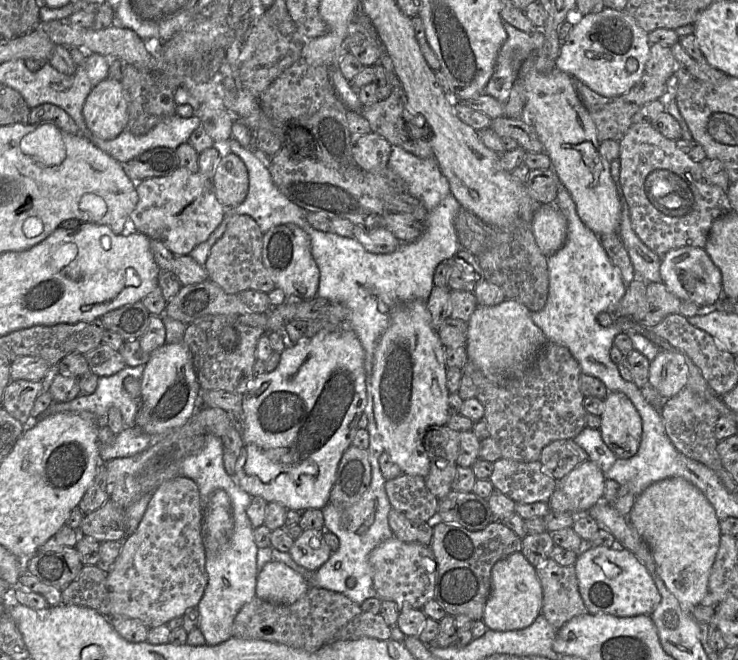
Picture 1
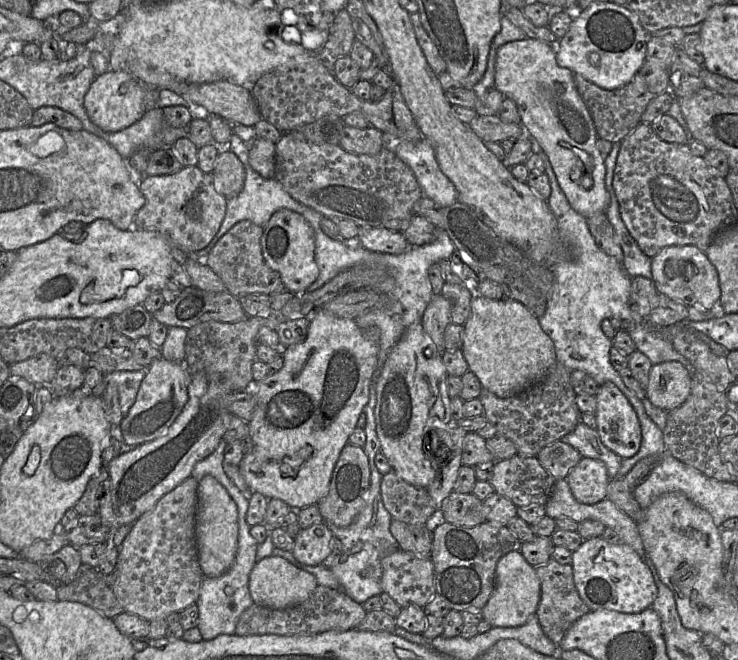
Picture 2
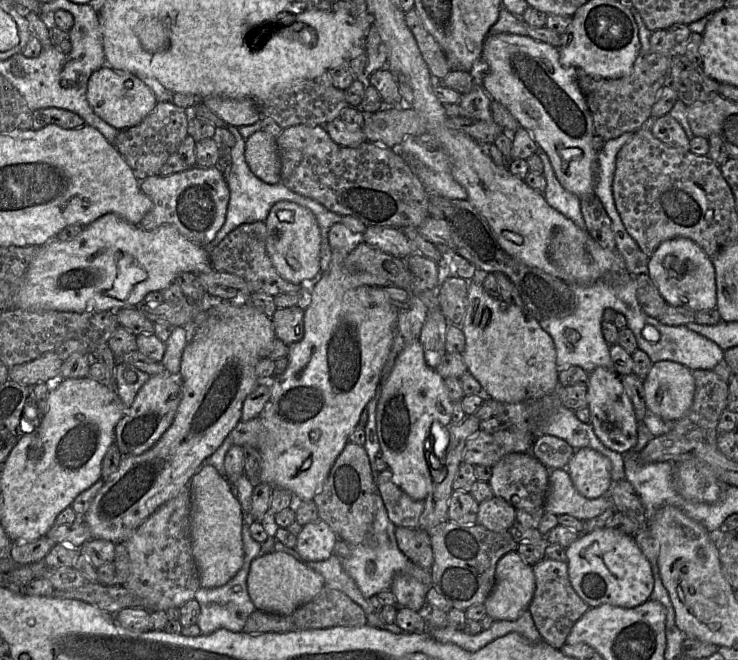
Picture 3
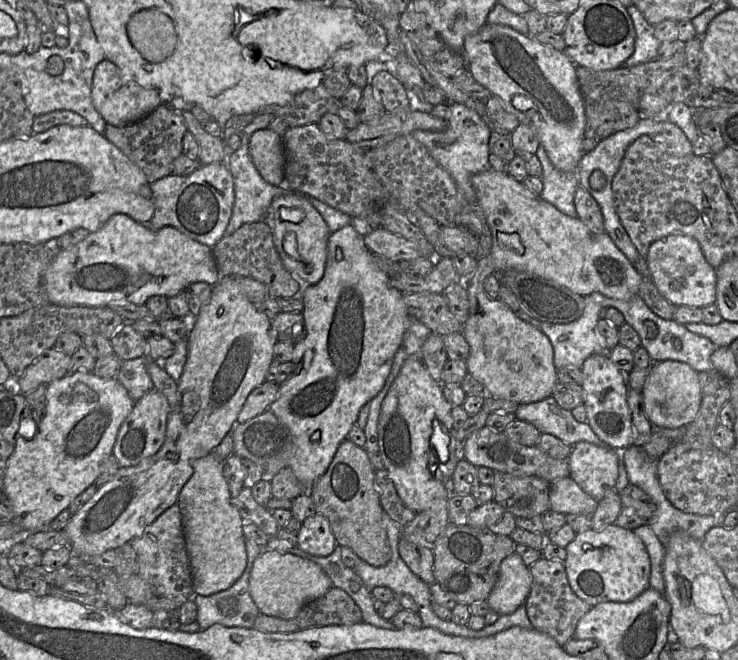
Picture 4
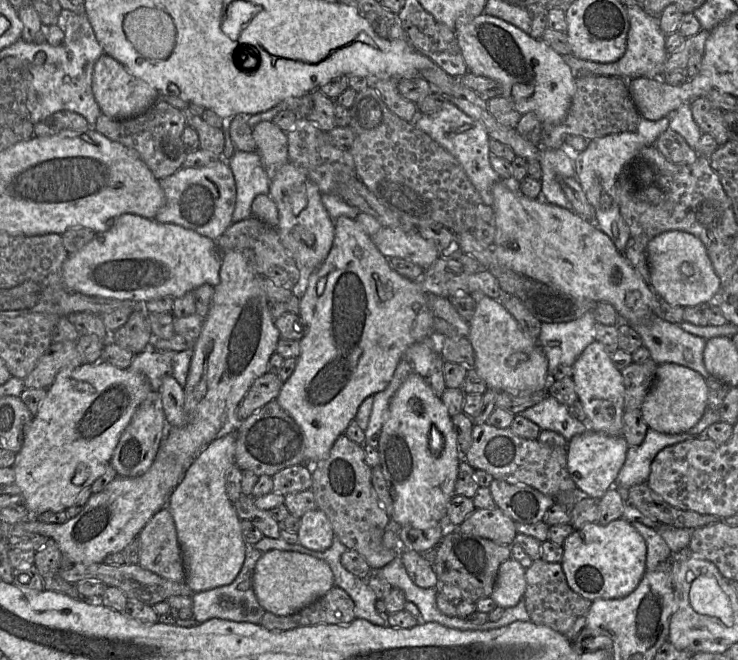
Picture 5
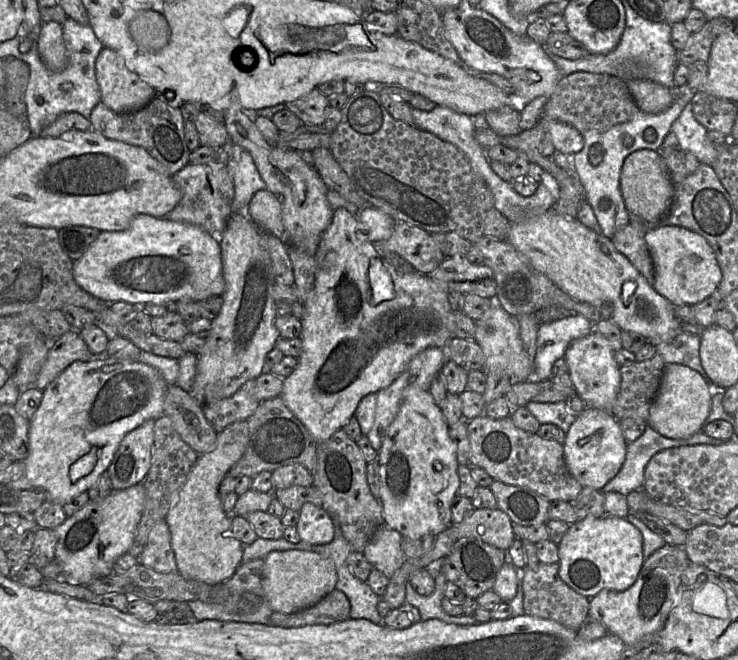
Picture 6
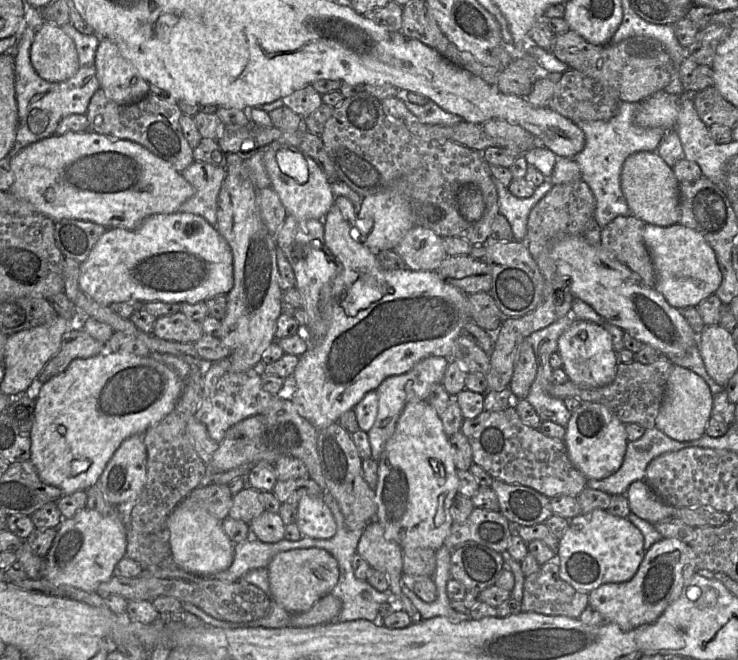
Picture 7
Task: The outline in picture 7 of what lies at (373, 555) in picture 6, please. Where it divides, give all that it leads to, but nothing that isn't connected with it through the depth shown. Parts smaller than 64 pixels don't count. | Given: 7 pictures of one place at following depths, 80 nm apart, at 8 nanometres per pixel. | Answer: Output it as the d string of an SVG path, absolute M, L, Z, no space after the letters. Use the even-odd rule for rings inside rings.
M373 520L365 527L358 542L357 553L370 567L386 575L392 595L402 595L402 548L396 542L385 538L384 529L378 521Z

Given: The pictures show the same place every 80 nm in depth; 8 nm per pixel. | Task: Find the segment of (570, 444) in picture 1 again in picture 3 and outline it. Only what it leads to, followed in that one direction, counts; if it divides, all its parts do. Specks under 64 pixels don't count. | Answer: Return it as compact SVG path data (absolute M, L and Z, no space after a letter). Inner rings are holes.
M552 435L535 438L532 454L548 469L566 469L576 449L566 441Z

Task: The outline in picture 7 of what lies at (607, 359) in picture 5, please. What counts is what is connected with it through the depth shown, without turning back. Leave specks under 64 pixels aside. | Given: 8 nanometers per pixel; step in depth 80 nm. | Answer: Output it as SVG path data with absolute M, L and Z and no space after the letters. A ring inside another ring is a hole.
M575 319L559 337L557 353L569 380L582 387L598 388L613 382L616 377L618 356L613 349L611 335L600 325Z

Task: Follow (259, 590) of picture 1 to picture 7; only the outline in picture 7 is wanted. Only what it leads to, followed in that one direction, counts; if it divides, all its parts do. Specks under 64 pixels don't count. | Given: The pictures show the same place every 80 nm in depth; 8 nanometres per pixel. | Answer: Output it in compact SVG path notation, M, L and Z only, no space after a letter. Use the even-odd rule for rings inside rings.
M301 548L276 554L267 566L274 600L289 613L308 611L322 597L330 594L339 579L337 560L321 548Z

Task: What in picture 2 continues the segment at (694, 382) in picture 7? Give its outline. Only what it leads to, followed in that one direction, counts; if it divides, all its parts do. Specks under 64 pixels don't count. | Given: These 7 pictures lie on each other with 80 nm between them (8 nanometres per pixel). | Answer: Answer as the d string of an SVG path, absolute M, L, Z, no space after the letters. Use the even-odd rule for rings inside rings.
M678 361L654 364L649 373L646 397L665 411L679 407L691 391L692 370Z

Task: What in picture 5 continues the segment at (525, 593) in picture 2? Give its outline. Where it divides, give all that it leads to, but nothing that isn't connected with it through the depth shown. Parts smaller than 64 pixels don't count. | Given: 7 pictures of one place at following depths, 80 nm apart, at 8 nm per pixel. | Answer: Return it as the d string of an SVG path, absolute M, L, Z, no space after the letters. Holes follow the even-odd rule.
M509 558L498 570L498 575L490 597L497 606L504 609L513 607L524 597L526 590L524 568L517 560Z

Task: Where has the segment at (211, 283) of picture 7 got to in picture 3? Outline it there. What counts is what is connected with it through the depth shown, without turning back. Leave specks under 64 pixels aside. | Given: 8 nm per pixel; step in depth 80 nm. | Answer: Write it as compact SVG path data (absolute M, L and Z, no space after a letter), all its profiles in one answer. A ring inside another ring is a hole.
M106 214L98 218L96 221L85 226L82 233L70 241L60 241L54 238L43 245L40 253L33 258L27 272L25 274L23 285L17 294L16 309L29 310L54 310L60 312L95 312L95 311L118 311L125 308L136 308L144 303L145 297L154 291L163 291L172 284L176 277L183 272L195 274L207 273L215 271L210 263L209 253L204 247L201 247L179 233L179 231L171 225L163 225L152 231L146 231L139 225L133 225L126 222L116 214Z

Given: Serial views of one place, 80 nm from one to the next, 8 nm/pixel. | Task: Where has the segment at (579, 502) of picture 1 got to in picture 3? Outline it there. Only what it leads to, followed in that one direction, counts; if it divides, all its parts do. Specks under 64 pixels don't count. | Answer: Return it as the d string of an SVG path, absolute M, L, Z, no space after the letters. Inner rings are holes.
M592 448L576 449L567 471L578 492L588 499L609 497L613 484L612 464L608 457Z

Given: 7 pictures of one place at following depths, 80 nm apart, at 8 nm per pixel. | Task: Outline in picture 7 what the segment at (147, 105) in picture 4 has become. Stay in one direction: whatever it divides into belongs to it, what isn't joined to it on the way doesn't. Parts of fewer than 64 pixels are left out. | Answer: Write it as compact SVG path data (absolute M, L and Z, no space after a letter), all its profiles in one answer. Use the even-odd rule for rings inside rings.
M100 38L95 66L100 88L117 104L132 104L151 93L149 83L107 38Z

